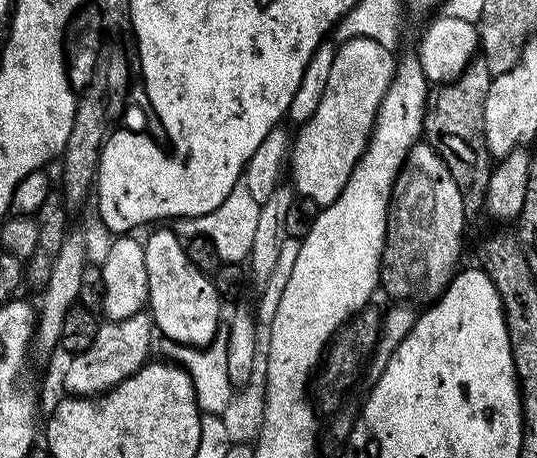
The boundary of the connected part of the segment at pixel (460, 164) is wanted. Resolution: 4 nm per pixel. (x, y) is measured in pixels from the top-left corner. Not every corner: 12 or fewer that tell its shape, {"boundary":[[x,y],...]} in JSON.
{"boundary":[[473,59],[437,84],[423,140],[479,210],[494,159],[484,138],[494,74]]}

